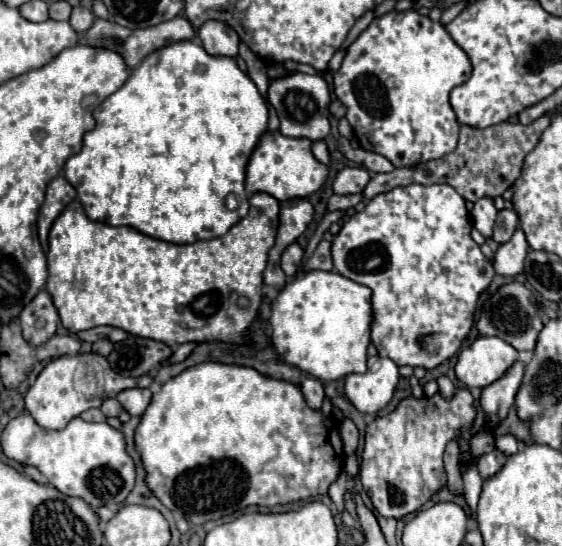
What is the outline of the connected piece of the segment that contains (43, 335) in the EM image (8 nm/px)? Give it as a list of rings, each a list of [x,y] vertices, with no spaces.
[[[40,289],[40,293],[20,311],[18,315],[24,339],[30,345],[42,345],[46,343],[58,327],[58,313],[52,303],[52,297],[46,289]]]

